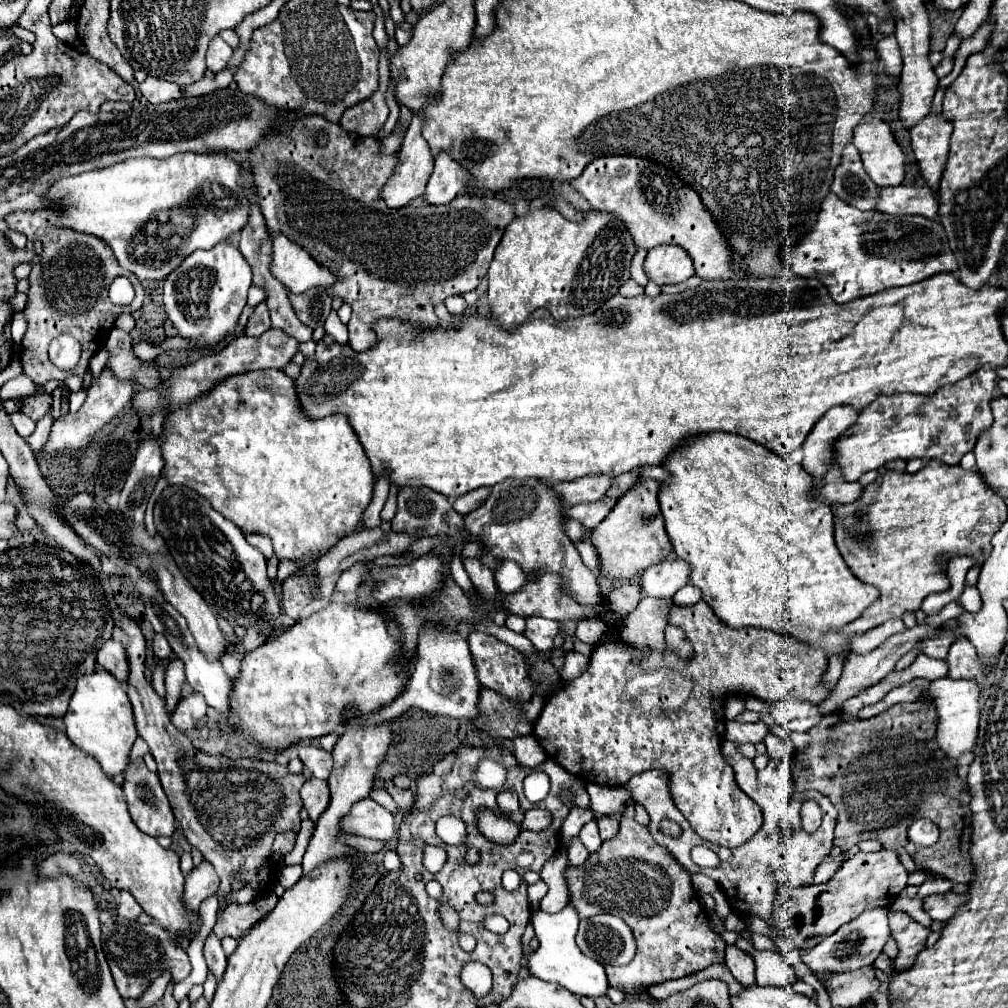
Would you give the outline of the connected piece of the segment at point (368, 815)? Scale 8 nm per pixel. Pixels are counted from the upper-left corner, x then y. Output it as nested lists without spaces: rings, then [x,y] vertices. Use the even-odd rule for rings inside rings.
[[[372,799],[358,801],[350,815],[346,815],[346,821],[342,821],[346,829],[360,837],[370,839],[384,839],[390,841],[396,837],[396,825],[394,825],[394,813],[390,813],[386,807]]]

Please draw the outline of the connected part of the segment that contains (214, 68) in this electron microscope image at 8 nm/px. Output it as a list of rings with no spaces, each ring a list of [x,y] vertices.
[[[218,35],[210,41],[210,49],[208,49],[208,55],[206,55],[206,67],[212,71],[212,73],[218,73],[222,71],[228,61],[232,57],[232,47],[228,43],[224,43]]]

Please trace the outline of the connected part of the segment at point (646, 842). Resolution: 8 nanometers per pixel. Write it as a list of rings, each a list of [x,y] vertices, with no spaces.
[[[634,805],[626,807],[616,837],[604,841],[602,847],[596,853],[592,853],[584,865],[568,869],[568,881],[572,889],[574,907],[578,907],[580,919],[598,913],[614,913],[622,917],[634,933],[636,947],[638,947],[634,961],[630,961],[624,967],[606,967],[608,981],[612,987],[622,989],[624,993],[638,993],[642,989],[648,989],[650,985],[692,975],[714,963],[724,963],[726,941],[720,937],[720,933],[712,929],[710,919],[700,905],[698,893],[692,887],[692,875],[674,859],[674,855],[666,847],[654,841],[646,825],[636,823]]]

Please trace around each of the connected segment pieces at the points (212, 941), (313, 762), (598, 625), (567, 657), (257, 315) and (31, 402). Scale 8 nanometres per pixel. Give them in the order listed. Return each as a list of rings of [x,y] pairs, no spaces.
[[[210,933],[206,943],[204,943],[204,957],[206,957],[210,973],[214,973],[216,981],[220,981],[224,971],[226,971],[226,953],[222,951],[220,941],[218,941],[218,937],[214,933]]]
[[[300,745],[298,757],[302,759],[304,767],[312,773],[316,779],[328,779],[332,771],[332,755],[320,747],[314,745]]]
[[[600,617],[594,619],[582,619],[576,627],[576,637],[584,643],[598,643],[598,639],[602,639],[602,633],[606,631],[606,623],[600,621]]]
[[[576,649],[566,651],[566,653],[564,653],[564,665],[562,665],[562,669],[560,669],[562,681],[570,681],[570,679],[578,677],[578,675],[586,669],[586,665],[588,665],[588,657],[586,657],[586,655],[582,655],[582,653],[576,651]]]
[[[260,303],[256,305],[254,313],[250,315],[248,319],[248,325],[246,325],[246,335],[248,337],[254,337],[258,339],[264,331],[268,331],[272,325],[270,325],[270,311],[266,307],[266,303]]]
[[[44,393],[44,395],[28,395],[28,397],[22,397],[20,411],[24,415],[28,415],[30,419],[38,421],[38,419],[44,417],[44,413],[50,409],[50,405],[52,405],[50,393]]]

